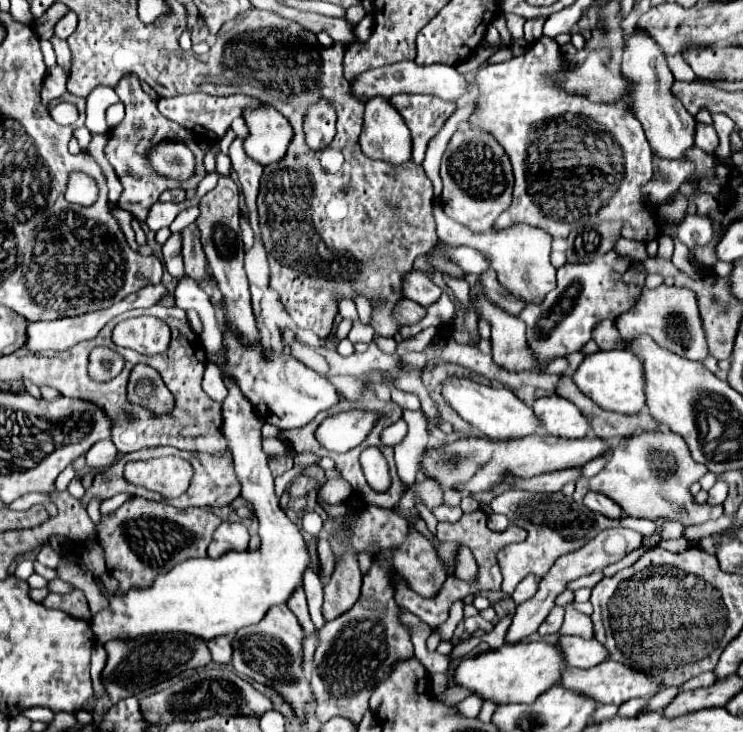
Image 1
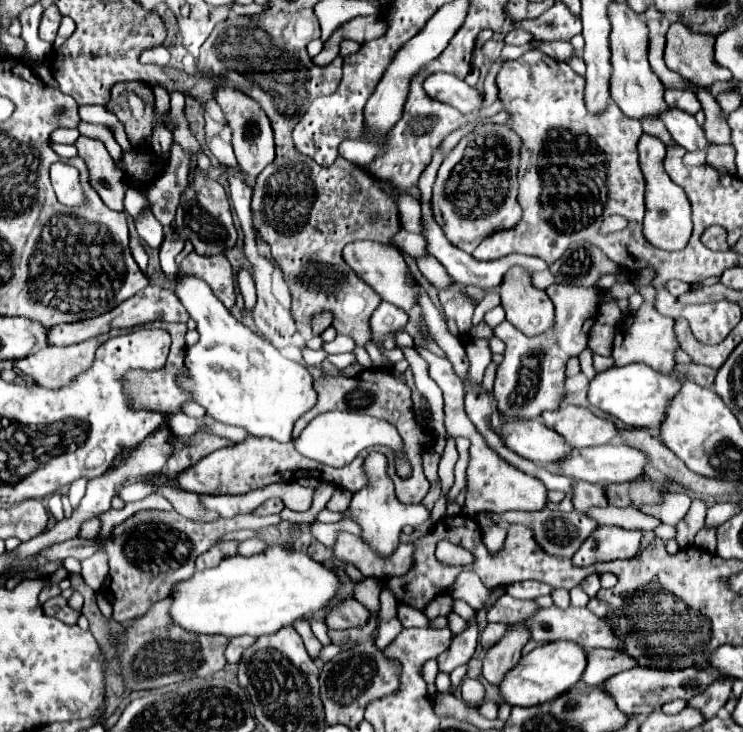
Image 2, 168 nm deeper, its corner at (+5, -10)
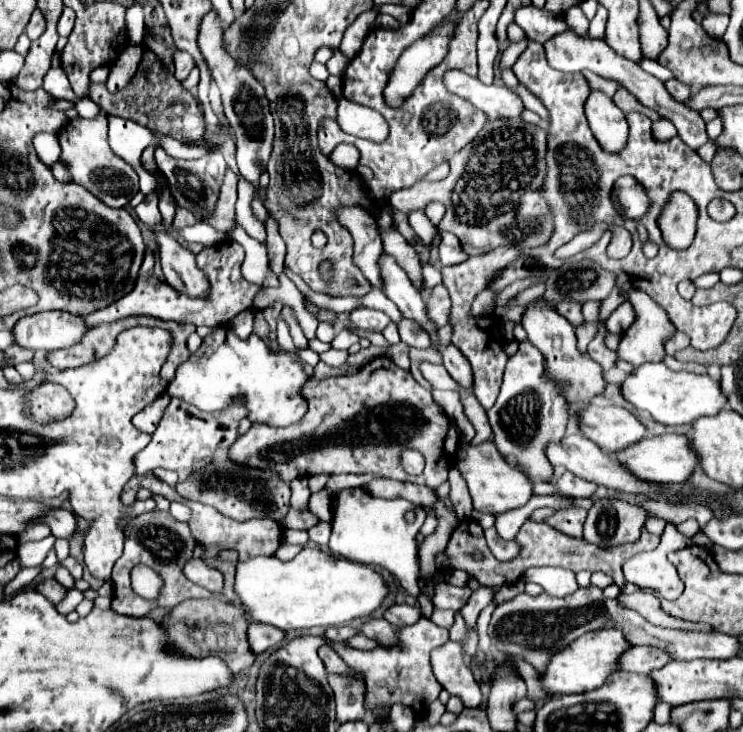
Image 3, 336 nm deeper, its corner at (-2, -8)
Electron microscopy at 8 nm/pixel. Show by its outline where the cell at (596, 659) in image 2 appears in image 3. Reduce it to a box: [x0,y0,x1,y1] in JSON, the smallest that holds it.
[619,646,673,674]

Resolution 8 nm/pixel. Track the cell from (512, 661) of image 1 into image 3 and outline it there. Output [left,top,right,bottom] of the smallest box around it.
[543,628,629,694]

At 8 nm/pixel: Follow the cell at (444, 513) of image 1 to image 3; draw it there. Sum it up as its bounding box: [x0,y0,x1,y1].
[329,488,425,594]

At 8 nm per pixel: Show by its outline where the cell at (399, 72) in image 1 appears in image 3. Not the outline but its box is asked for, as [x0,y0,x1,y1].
[445,70,525,118]

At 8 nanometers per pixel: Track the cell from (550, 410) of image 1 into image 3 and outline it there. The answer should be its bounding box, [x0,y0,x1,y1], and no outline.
[579,404,647,454]

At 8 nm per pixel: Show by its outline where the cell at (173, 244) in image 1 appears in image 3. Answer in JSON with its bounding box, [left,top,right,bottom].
[173,50,195,80]

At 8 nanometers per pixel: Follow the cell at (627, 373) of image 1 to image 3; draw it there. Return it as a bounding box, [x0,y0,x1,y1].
[623,362,727,426]

